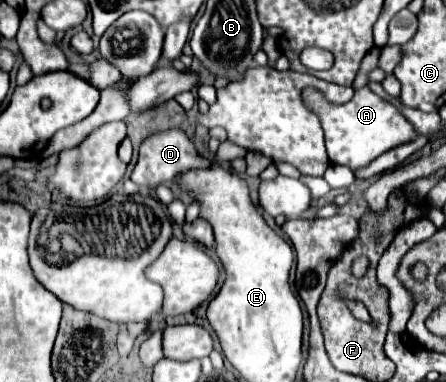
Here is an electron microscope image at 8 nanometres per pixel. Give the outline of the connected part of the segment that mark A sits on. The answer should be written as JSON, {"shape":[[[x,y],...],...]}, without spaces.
{"shape":[[[368,87],[354,91],[354,97],[344,105],[328,105],[326,99],[322,97],[322,93],[318,93],[316,89],[306,89],[302,93],[302,97],[304,97],[306,105],[318,113],[318,117],[322,121],[330,161],[338,163],[338,165],[348,165],[352,171],[366,167],[382,153],[390,151],[392,147],[398,147],[414,137],[412,125],[400,115],[400,111],[394,105],[390,105],[388,101],[374,95]]]}

